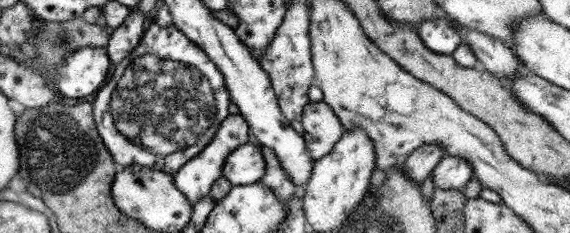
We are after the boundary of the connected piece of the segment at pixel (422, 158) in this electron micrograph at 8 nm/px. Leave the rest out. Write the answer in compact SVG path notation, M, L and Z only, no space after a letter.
M423 144L413 150L400 165L407 176L421 183L431 175L437 163L446 156L445 153L447 150L441 144Z

